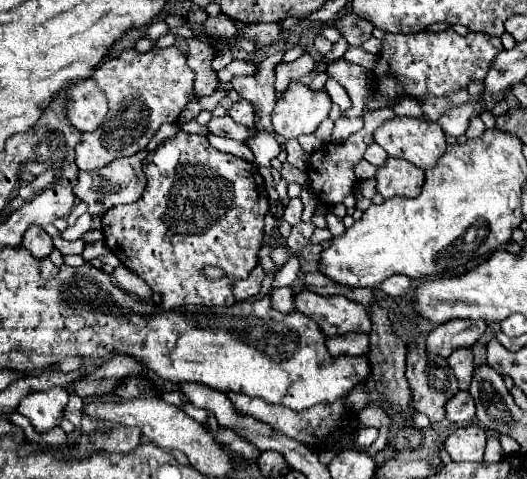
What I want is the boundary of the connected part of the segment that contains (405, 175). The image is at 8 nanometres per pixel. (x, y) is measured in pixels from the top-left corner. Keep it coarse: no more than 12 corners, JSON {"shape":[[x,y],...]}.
{"shape":[[388,157],[376,189],[384,199],[418,197],[424,171]]}

